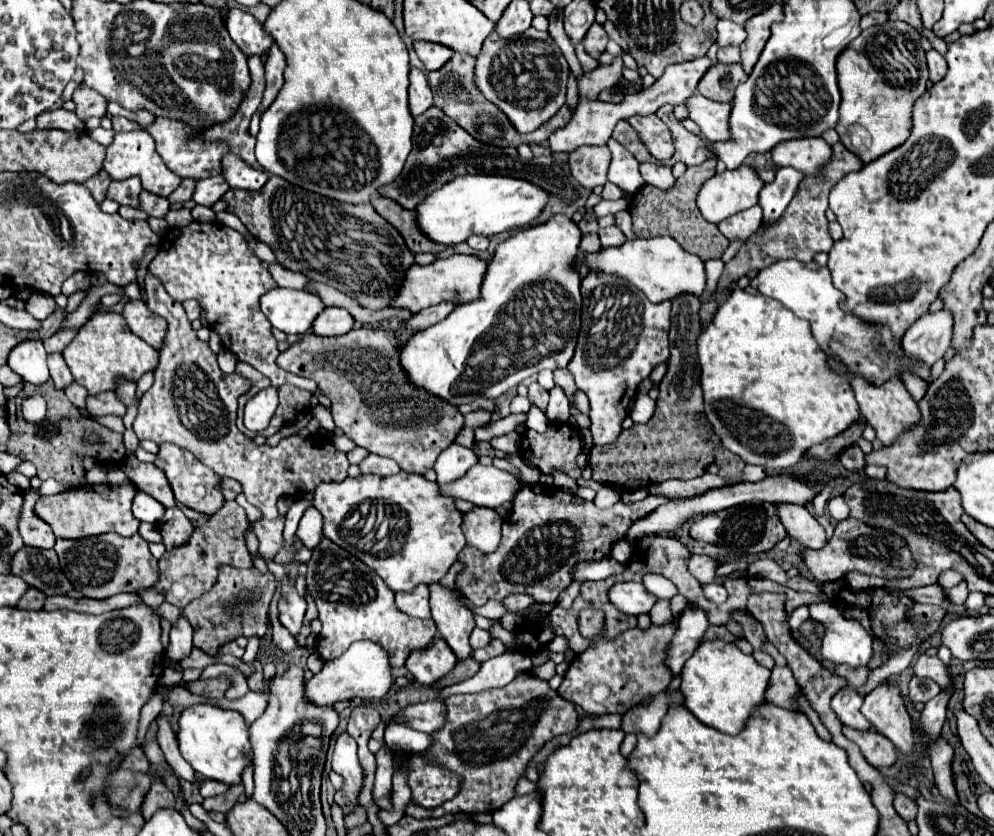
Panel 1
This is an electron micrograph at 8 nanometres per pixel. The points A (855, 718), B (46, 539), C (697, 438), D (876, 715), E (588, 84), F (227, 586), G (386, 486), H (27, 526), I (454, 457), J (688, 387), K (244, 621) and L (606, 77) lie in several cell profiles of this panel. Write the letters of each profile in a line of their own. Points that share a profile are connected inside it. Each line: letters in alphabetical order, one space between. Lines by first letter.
A
B H
C J
D
E L
F K
G
I

